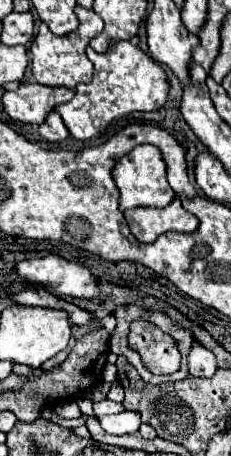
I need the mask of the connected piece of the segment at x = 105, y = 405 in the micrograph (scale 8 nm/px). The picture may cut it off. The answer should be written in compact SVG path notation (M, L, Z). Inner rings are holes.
M103 399L99 403L93 403L93 413L95 417L101 417L101 415L109 415L109 413L121 413L123 411L123 405L121 403L113 403L109 399Z

